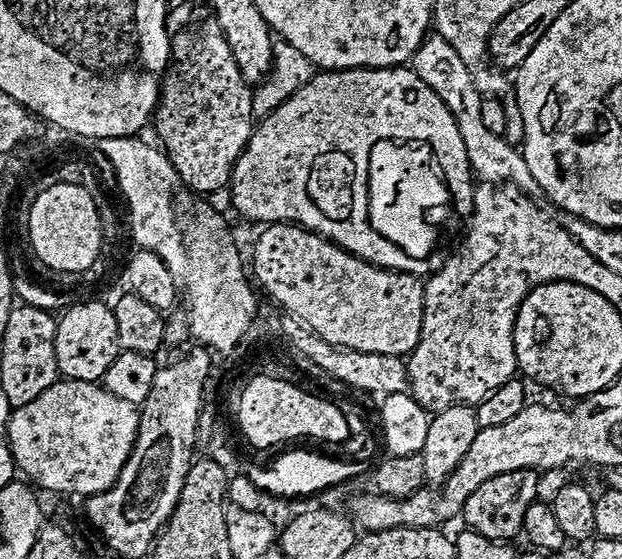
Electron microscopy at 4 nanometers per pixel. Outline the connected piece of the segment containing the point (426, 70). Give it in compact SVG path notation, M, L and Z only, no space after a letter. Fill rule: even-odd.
M436 34L426 35L420 46L415 50L411 67L419 79L427 82L439 98L443 98L443 106L451 110L451 118L455 118L455 126L459 126L459 134L463 138L463 146L467 146L469 167L473 169L476 179L487 184L511 184L529 194L535 185L531 170L527 170L524 155L514 145L505 139L504 135L496 136L483 126L483 118L479 118L479 110L483 99L482 92L477 89L473 81L470 65L455 54L455 46L447 42L447 38Z

